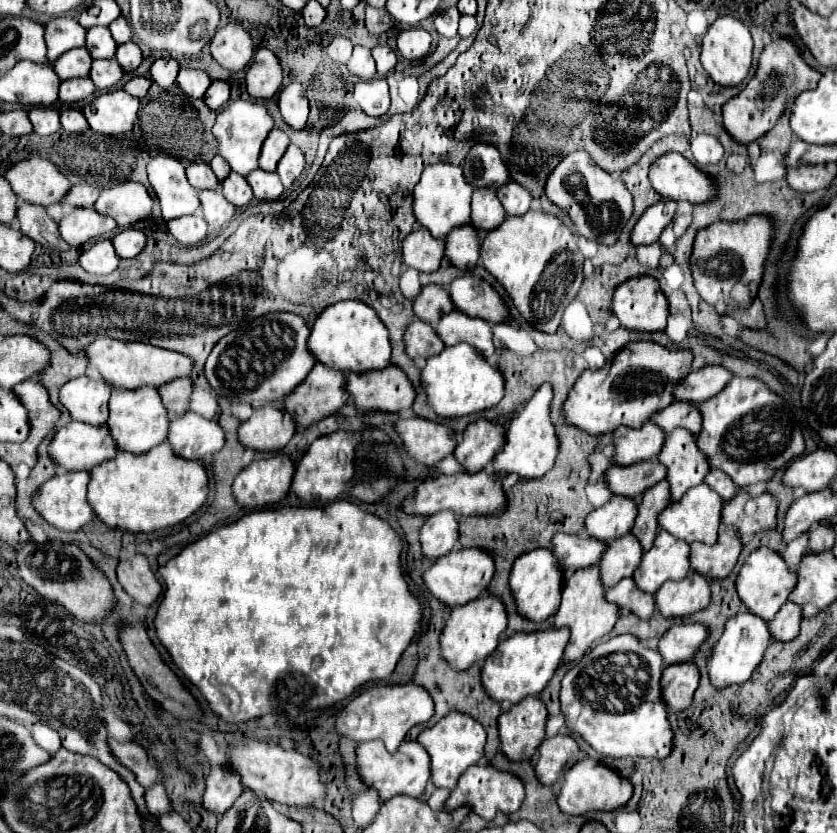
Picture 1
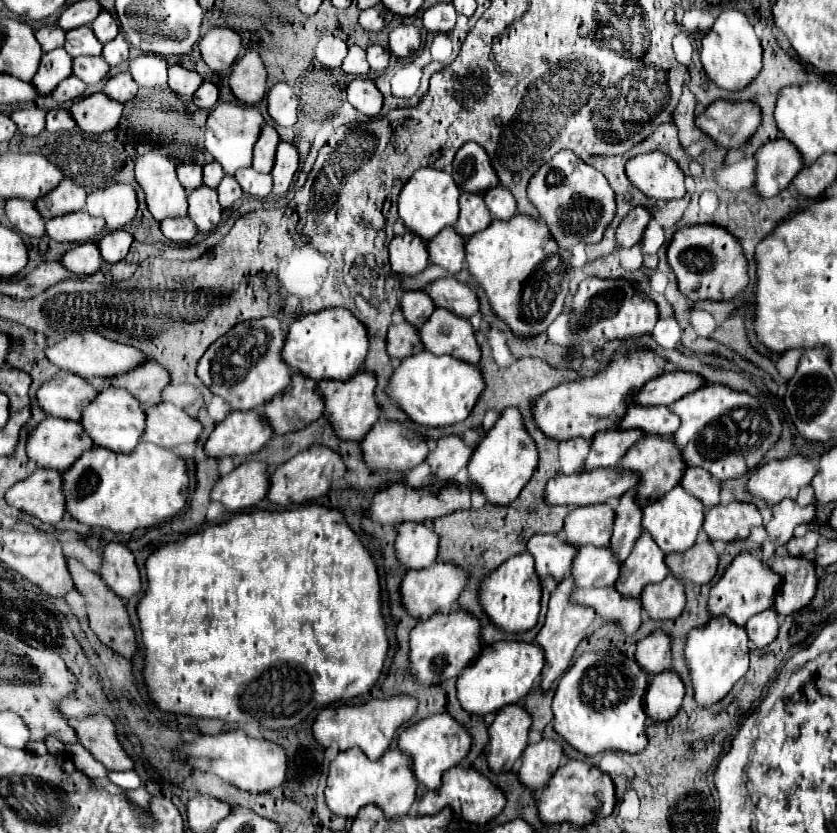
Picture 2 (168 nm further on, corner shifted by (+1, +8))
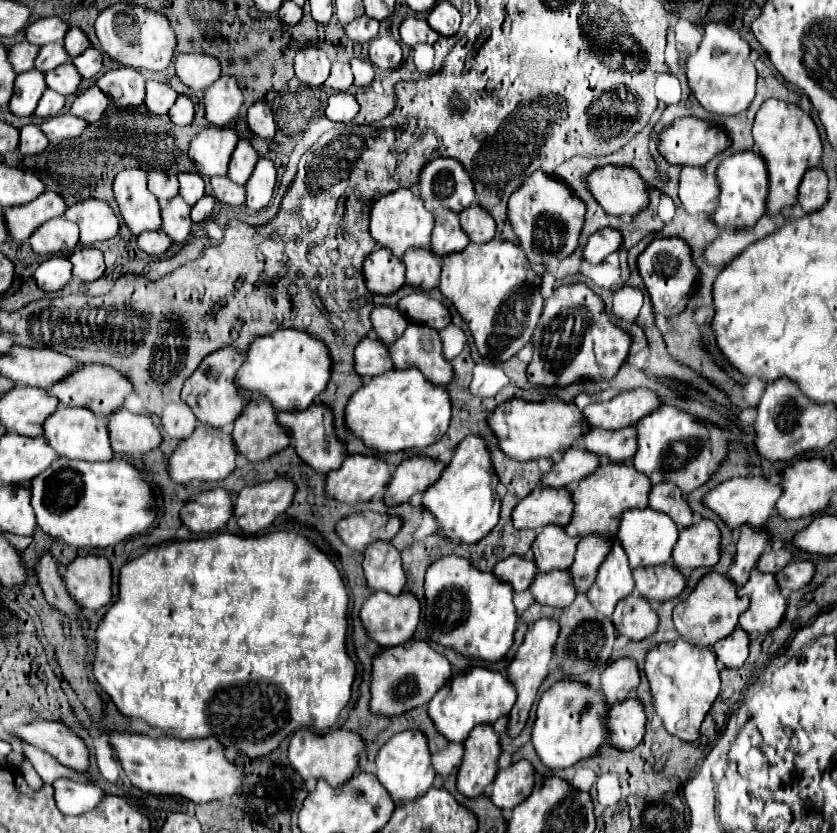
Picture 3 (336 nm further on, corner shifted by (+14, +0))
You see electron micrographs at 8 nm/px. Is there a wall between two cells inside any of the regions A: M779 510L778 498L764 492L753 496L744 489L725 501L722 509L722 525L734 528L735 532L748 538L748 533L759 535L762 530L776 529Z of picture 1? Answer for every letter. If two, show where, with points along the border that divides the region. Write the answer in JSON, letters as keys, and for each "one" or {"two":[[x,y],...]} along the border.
{"A":"one"}

